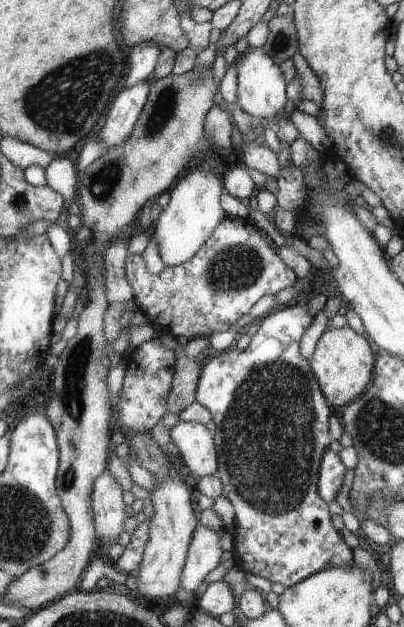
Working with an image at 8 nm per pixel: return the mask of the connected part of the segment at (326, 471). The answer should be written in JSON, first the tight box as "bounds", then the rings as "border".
{"bounds":[320,449,346,502],"border":[[[328,449],[323,454],[320,465],[320,494],[326,502],[337,500],[342,484],[344,484],[344,473],[346,466],[342,463],[339,453]]]}

